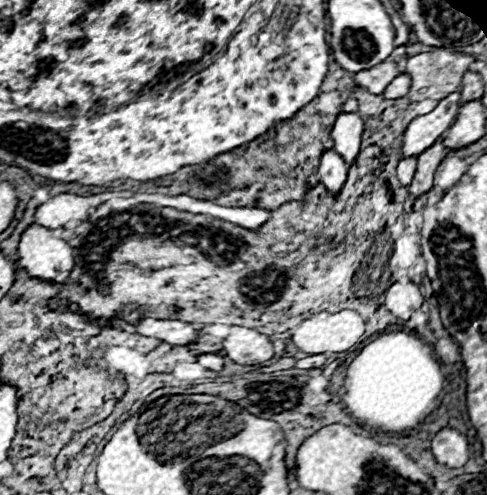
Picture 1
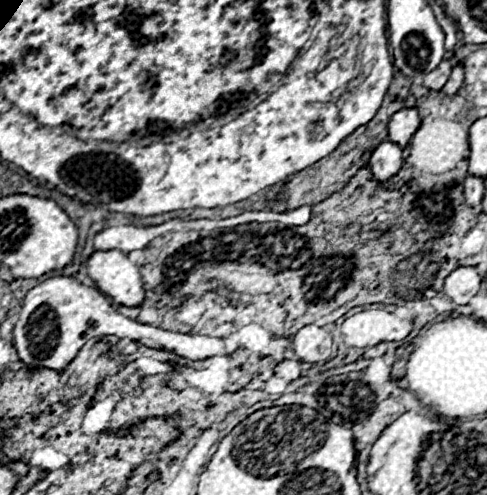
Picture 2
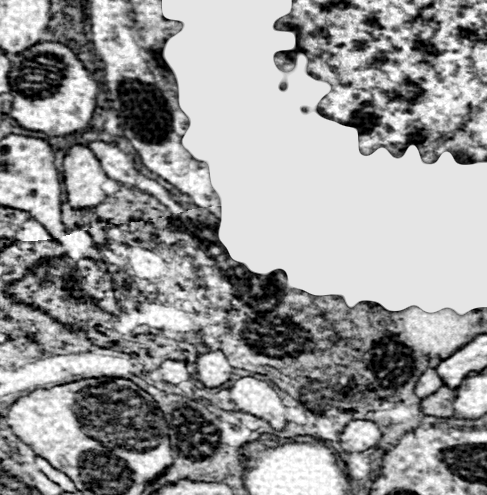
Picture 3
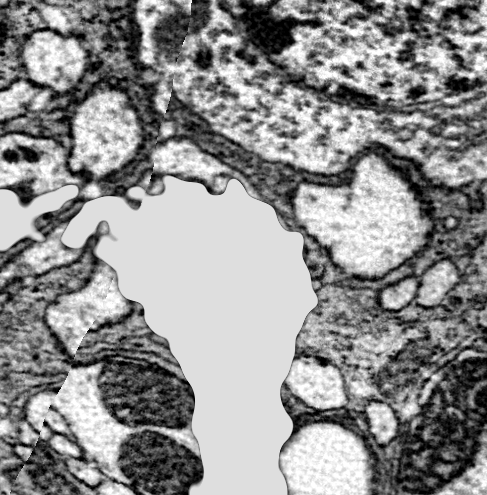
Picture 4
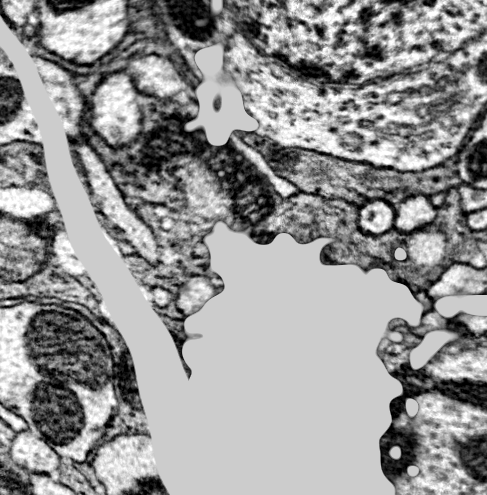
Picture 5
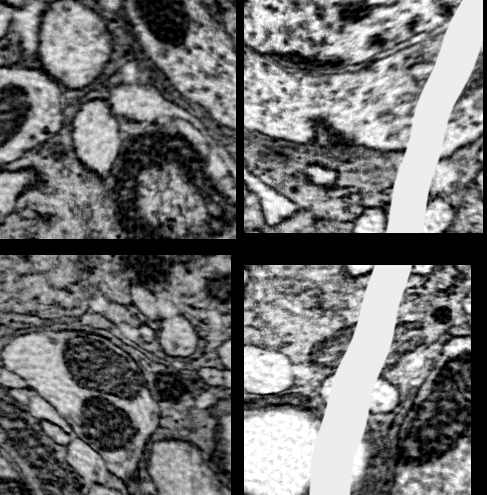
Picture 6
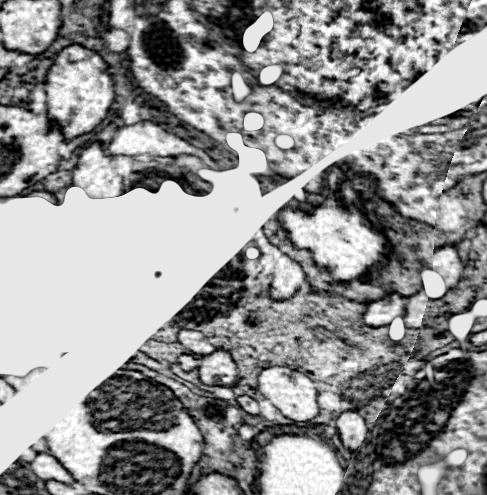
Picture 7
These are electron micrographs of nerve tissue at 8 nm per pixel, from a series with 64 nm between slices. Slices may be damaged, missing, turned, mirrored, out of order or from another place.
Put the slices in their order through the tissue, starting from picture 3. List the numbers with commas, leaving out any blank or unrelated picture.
3, 2, 5, 1, 6, 7, 4

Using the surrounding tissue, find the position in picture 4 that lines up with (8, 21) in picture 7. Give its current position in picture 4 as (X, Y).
(38, 50)

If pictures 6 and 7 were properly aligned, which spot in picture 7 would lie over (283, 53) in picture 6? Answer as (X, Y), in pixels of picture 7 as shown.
(305, 90)

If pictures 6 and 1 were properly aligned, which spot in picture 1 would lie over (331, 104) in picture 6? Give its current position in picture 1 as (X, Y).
(223, 91)

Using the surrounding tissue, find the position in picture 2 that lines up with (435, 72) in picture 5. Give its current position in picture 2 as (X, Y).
(327, 26)

